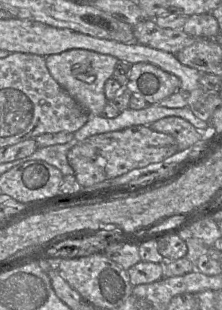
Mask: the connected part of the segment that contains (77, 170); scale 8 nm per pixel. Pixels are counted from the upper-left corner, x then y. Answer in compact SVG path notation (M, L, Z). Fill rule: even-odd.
M136 125L118 131L96 134L76 143L67 153L69 165L81 188L90 187L137 168L159 163L179 152L169 134L154 131L150 125Z

